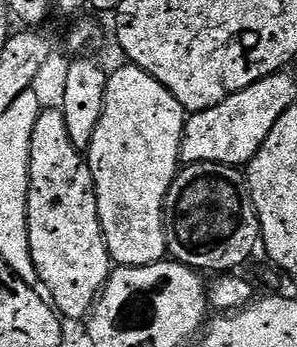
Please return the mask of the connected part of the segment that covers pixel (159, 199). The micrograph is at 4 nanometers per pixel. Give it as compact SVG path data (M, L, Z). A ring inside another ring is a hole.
M134 63L125 65L125 68L109 75L102 118L98 118L98 126L86 149L86 159L94 178L98 218L108 253L112 256L113 265L129 268L158 264L169 255L168 233L164 231L164 203L182 167L180 143L184 137L186 110L178 98L158 82L158 78Z

